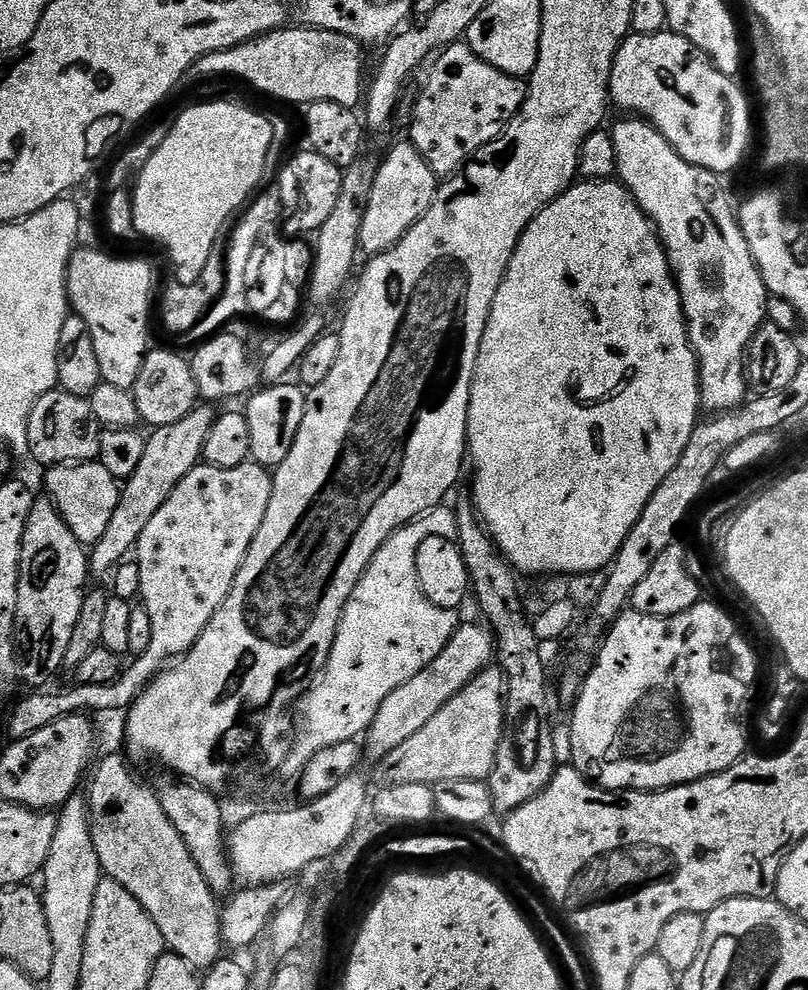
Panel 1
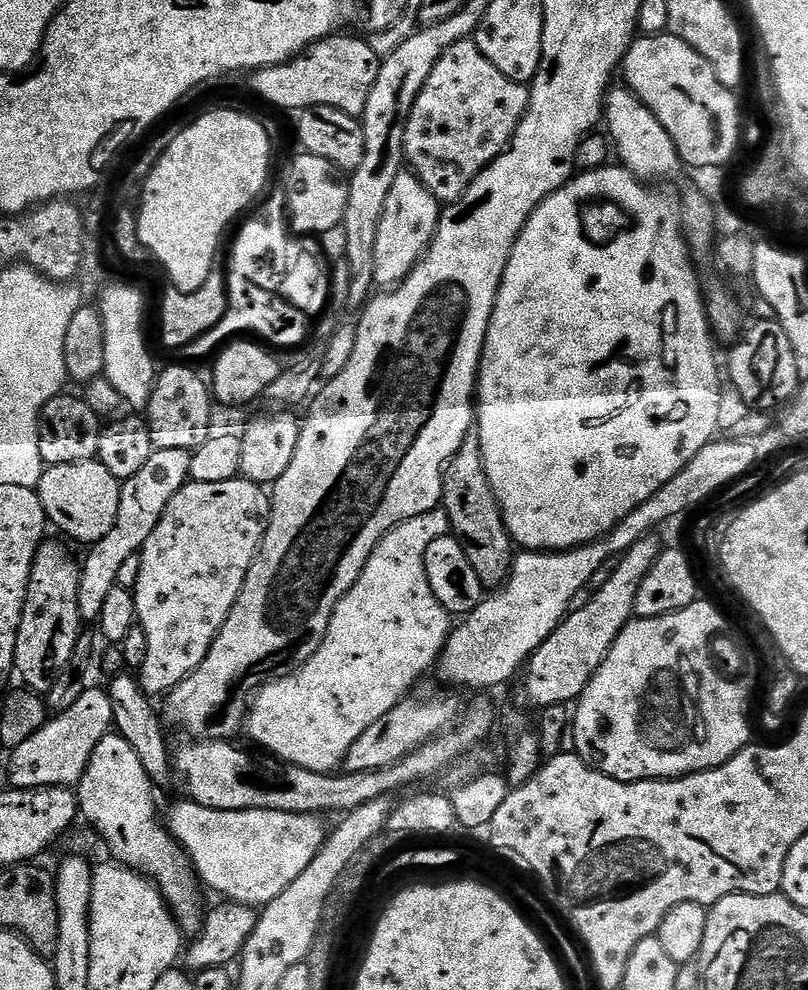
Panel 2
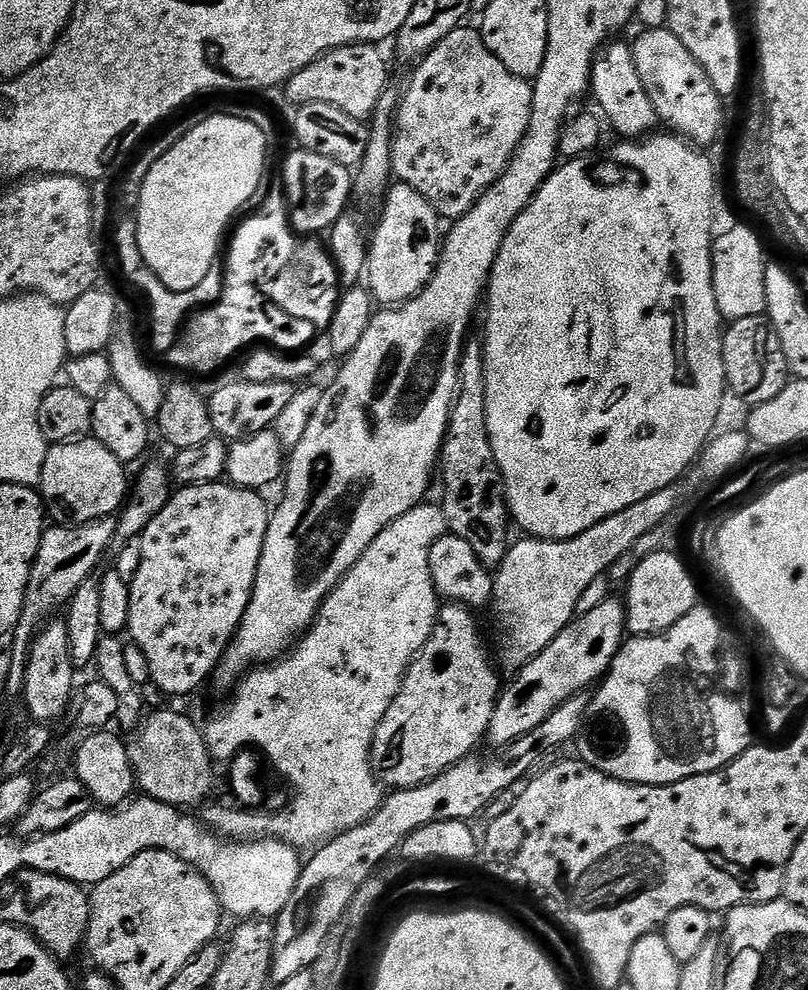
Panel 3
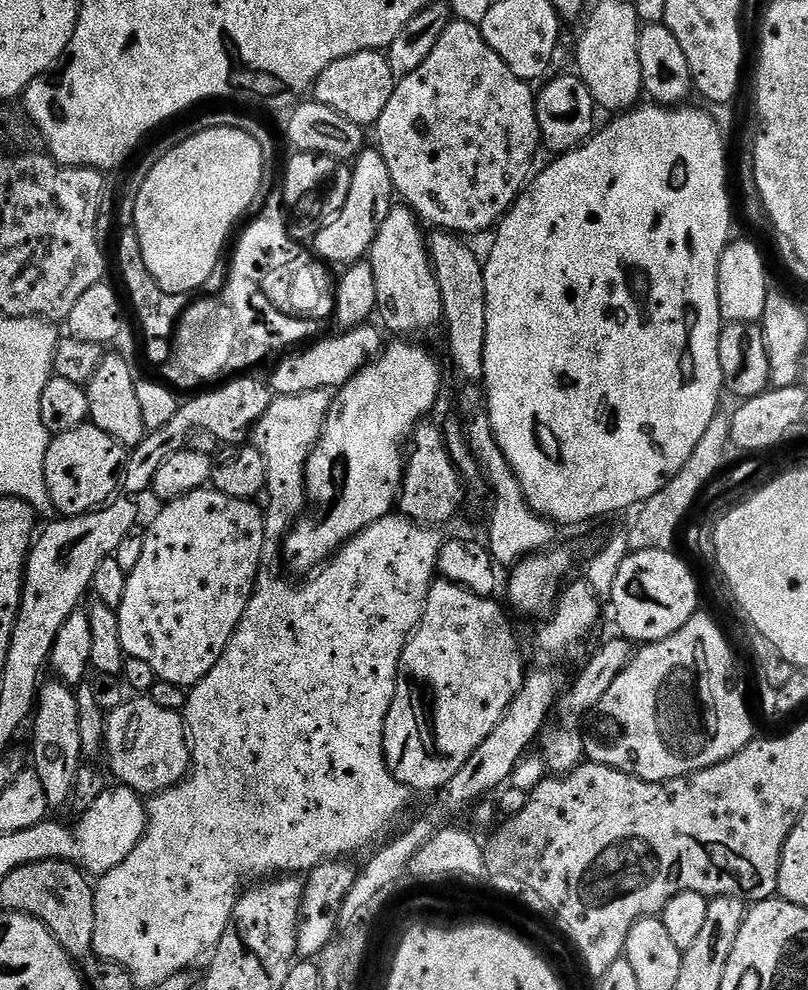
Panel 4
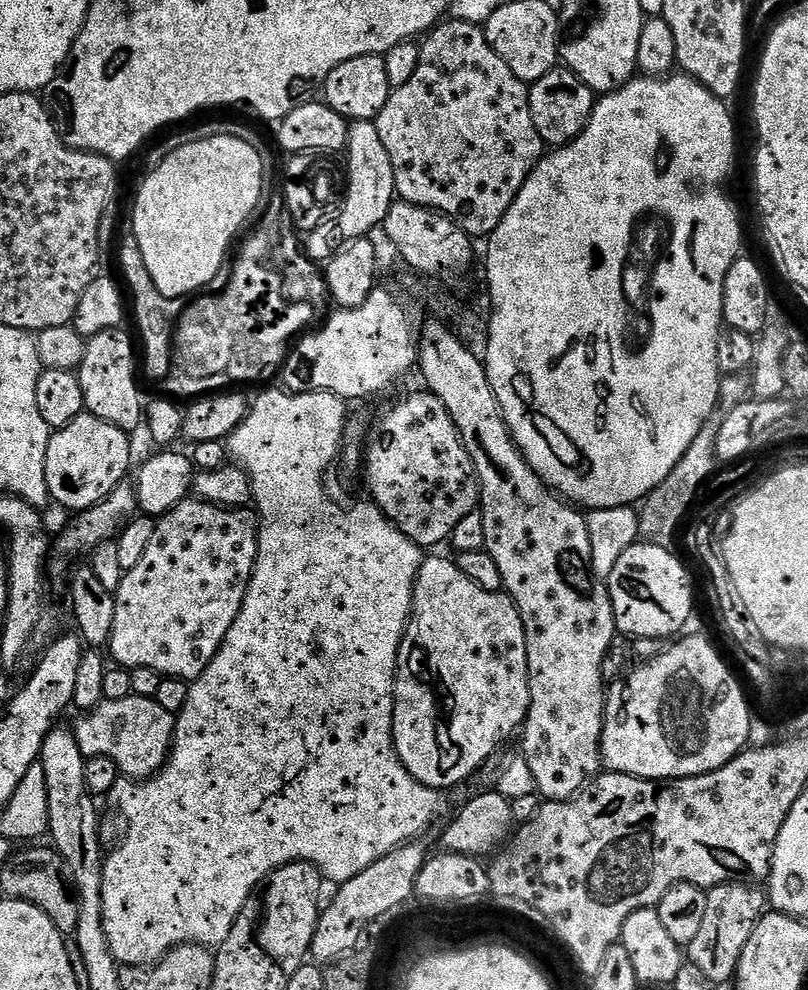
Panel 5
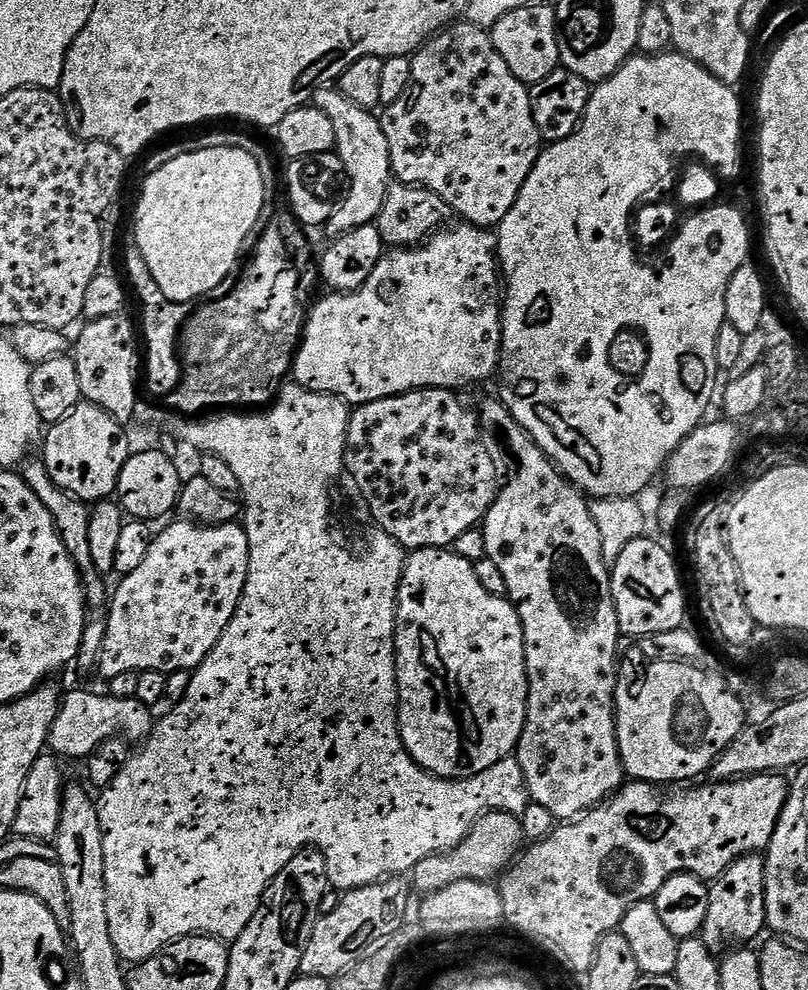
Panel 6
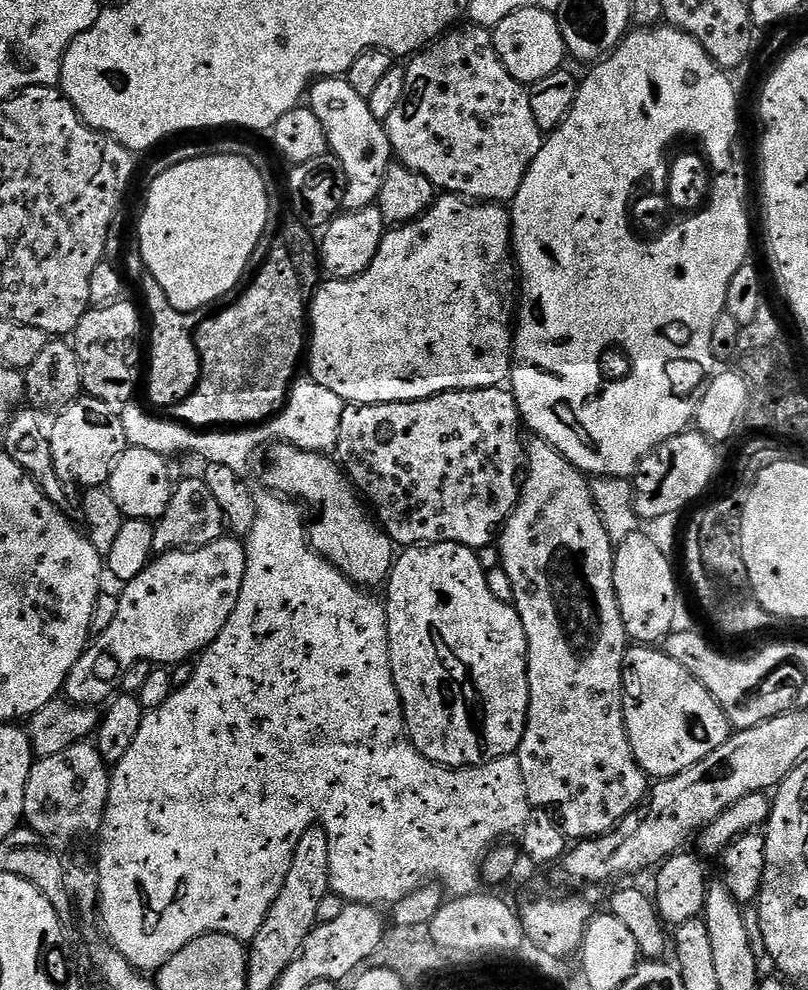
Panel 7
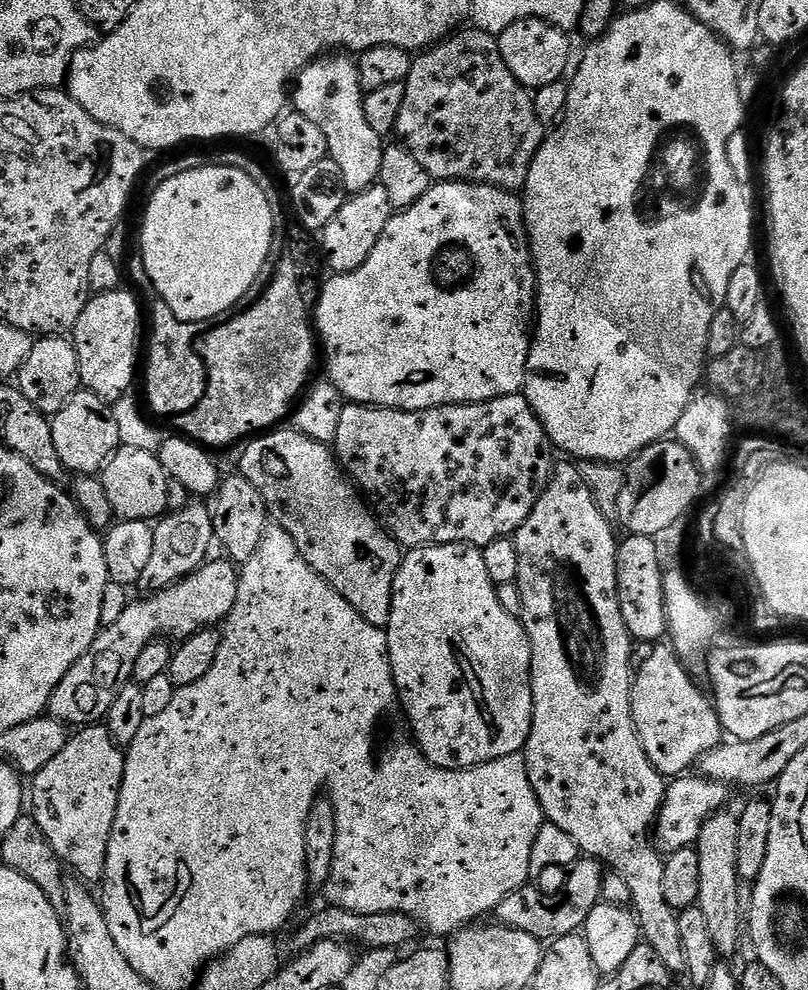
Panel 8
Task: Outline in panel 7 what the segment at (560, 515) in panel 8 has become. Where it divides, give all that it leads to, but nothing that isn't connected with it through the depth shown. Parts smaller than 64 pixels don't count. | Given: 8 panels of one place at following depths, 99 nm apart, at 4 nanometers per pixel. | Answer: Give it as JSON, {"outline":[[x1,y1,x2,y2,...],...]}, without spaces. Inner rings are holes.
{"outline":[[533,435,531,439,524,446,526,471,520,485,520,501,516,503,515,510,508,515,508,521,498,533,500,567,506,570,506,575,514,585,512,604,522,618,522,626,526,630,526,638,528,639,530,702,528,703,526,730,518,749,518,755,522,766,522,782,526,786,529,805,532,808,545,808,552,813,559,820,560,828,569,841,579,842,602,836,604,833,612,831,625,816,633,815,641,807,642,801,649,791,650,780,634,758,634,750,630,746,630,738,624,721,624,690,626,687,624,654,630,647,630,641,624,629,618,598,614,590,614,562,616,558,612,539,610,534,606,534,606,526,602,526,602,518,594,506,589,477,585,473,579,472,558,449,547,444,541,436]]}

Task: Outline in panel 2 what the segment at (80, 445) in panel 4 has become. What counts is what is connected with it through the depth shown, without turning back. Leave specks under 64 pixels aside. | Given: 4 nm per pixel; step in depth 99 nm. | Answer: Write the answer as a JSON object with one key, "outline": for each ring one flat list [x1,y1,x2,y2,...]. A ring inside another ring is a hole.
{"outline":[[93,458,47,465,38,491,48,524,83,546,91,546,114,530,114,522,118,518,120,485,121,481,116,480,100,460]]}

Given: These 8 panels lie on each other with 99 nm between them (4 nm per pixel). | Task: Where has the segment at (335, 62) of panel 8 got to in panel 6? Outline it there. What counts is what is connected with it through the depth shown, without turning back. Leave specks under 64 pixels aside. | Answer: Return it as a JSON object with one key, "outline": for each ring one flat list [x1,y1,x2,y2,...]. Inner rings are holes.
{"outline":[[325,86,319,88,314,97,314,107,322,110,322,114,326,114,326,118,330,118,330,122,336,131,334,151,343,162,344,169,348,171,348,193,344,195,344,199,336,207,336,212,328,219,326,225,326,231,330,234,329,237,335,238,345,236,347,232,352,232,356,228,373,223,382,210,382,202,386,202,388,185,393,183,394,180,392,163,390,162,390,142,386,142,386,134,382,134,380,116,375,111,362,106,354,106,354,102,350,102,350,98,346,98,346,94,342,94,339,87]]}

